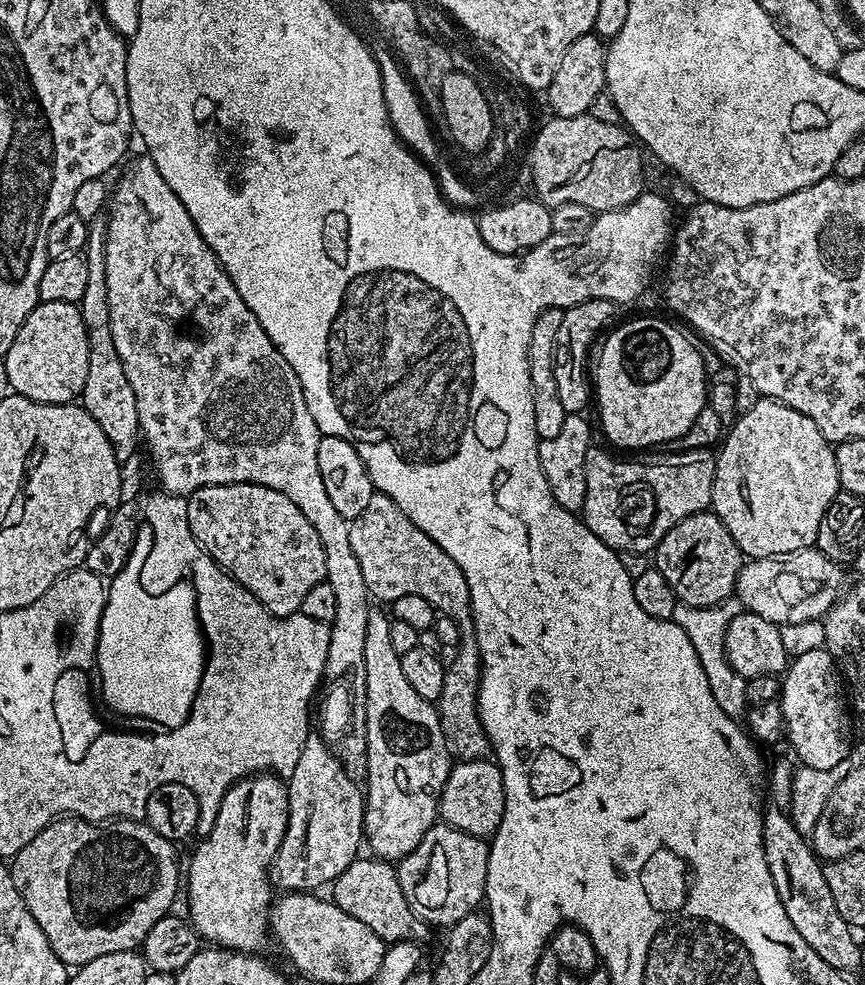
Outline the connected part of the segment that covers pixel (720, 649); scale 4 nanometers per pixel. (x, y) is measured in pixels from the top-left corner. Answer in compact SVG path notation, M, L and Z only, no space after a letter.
M729 598L721 604L714 606L690 606L677 603L672 621L686 632L686 638L690 638L690 646L694 646L694 654L698 656L698 662L702 664L702 674L706 674L706 682L710 686L710 694L714 696L714 702L718 704L724 713L733 718L745 715L748 699L746 698L745 677L739 676L730 666L730 662L724 653L724 634L726 626L742 611L739 600Z

